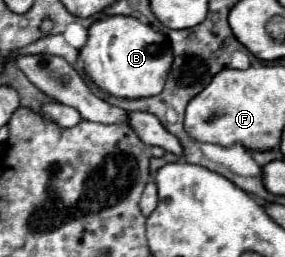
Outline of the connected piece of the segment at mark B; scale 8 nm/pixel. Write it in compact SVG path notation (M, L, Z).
M108 16L104 20L94 22L88 28L88 42L80 50L80 58L84 62L84 72L90 76L90 80L104 92L120 96L120 98L146 98L156 96L164 88L166 74L172 66L172 48L168 46L168 40L164 34L154 32L150 26L142 24L134 16Z

